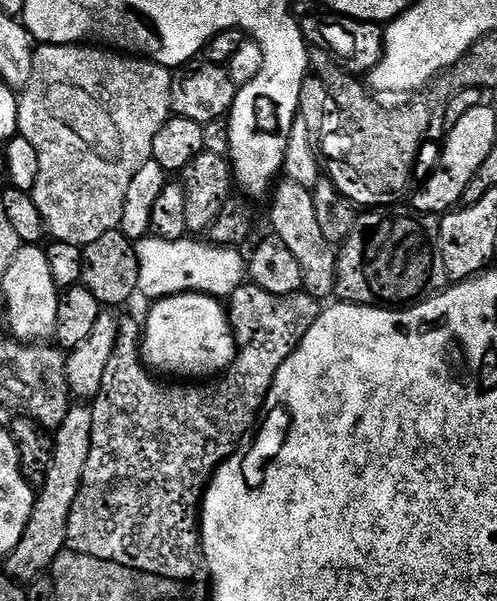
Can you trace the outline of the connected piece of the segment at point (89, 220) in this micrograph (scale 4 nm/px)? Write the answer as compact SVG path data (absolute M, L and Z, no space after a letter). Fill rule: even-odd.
M40 44L33 51L34 70L26 87L19 93L18 99L18 134L38 150L38 182L31 190L34 202L38 206L38 214L42 214L47 235L53 241L61 240L81 246L90 242L98 242L102 234L117 231L122 222L122 210L126 206L126 190L134 179L134 174L142 170L147 160L152 159L152 147L154 146L154 134L162 130L162 126L172 116L170 106L170 86L172 85L172 72L156 64L152 60L145 60L127 54L121 54L115 50L109 50L103 46L89 46L83 44ZM48 88L74 88L86 96L90 96L96 106L112 120L116 132L120 150L114 154L100 156L96 148L86 142L76 132L70 132L68 128L60 126L56 120L48 120L46 108L50 108L48 100L50 94L42 94Z

